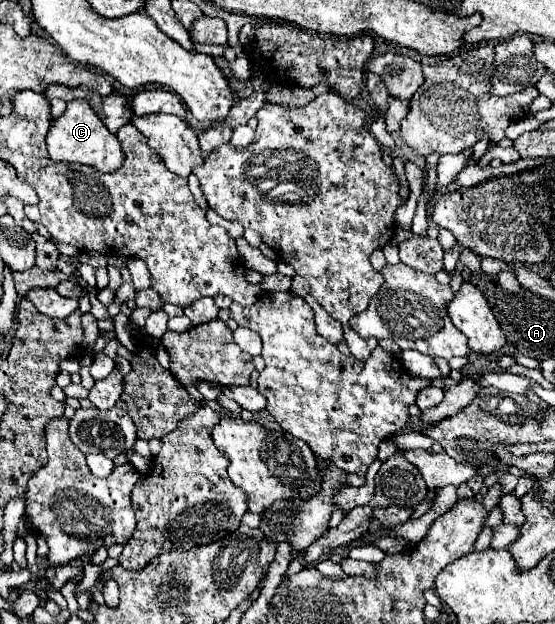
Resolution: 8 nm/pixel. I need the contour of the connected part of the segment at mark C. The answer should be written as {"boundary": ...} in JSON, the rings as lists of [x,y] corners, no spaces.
{"boundary":[[[75,99],[67,103],[65,113],[55,119],[49,135],[47,135],[47,151],[53,161],[71,161],[71,163],[87,163],[103,173],[115,171],[121,167],[125,153],[115,133],[111,133],[95,109],[85,99]]]}

